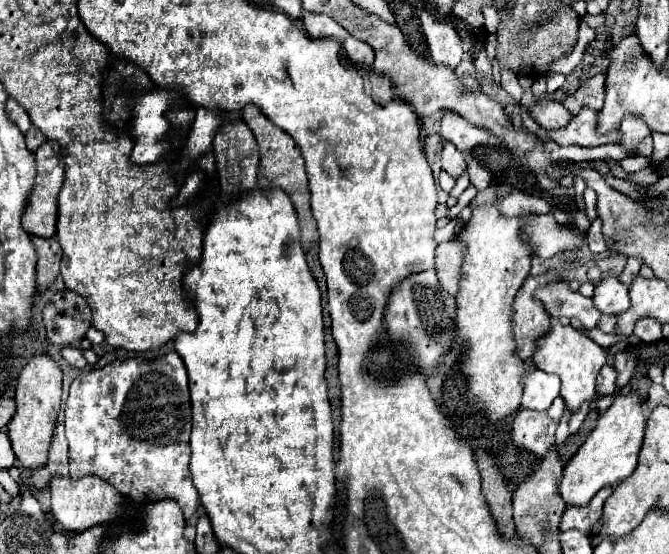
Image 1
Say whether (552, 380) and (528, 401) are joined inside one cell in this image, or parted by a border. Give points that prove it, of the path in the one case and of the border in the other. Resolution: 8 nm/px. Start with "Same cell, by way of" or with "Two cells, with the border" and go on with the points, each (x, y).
Same cell, by way of (532, 404)

